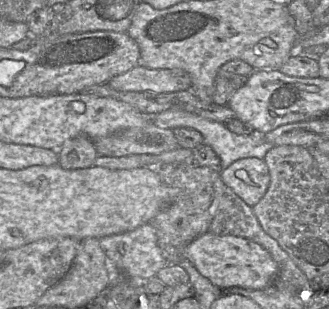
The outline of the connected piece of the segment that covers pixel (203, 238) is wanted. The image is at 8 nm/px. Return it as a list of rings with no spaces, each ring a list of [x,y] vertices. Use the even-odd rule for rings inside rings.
[[[210,231],[199,236],[186,247],[185,259],[221,290],[233,287],[263,290],[273,283],[279,272],[278,264],[271,254],[256,242],[237,236],[216,235]]]

